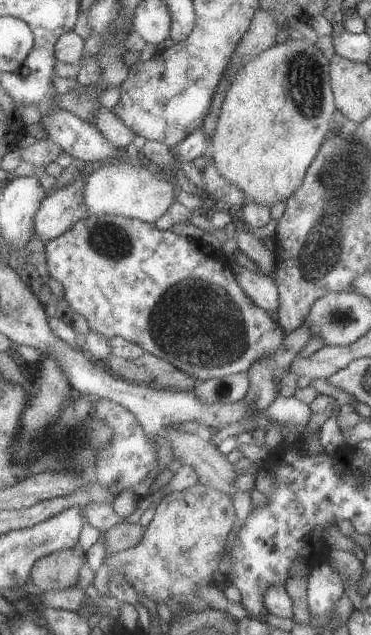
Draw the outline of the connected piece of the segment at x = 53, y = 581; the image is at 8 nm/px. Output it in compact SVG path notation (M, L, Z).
M73 547L43 557L33 568L32 577L36 585L45 591L61 591L77 587L79 573L85 565L92 565L85 551Z

